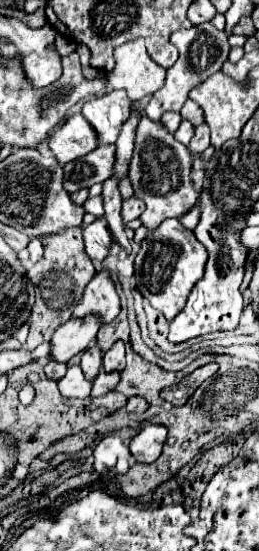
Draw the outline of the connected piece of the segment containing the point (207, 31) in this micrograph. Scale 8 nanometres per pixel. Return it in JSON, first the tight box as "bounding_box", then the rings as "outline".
{"bounding_box":[145,22,229,122],"outline":[[[205,22],[205,24],[199,24],[199,26],[193,26],[193,28],[187,28],[187,30],[177,30],[173,36],[171,36],[171,42],[177,46],[179,50],[179,60],[175,62],[173,68],[167,70],[167,80],[163,84],[163,88],[159,88],[153,96],[149,96],[147,100],[147,106],[145,106],[145,114],[149,120],[153,122],[159,122],[161,116],[165,112],[179,112],[181,106],[185,104],[189,92],[203,84],[211,74],[215,74],[217,70],[221,70],[223,62],[227,60],[227,54],[229,54],[229,42],[227,42],[227,36],[221,34],[221,30],[217,30],[211,22]]]}

